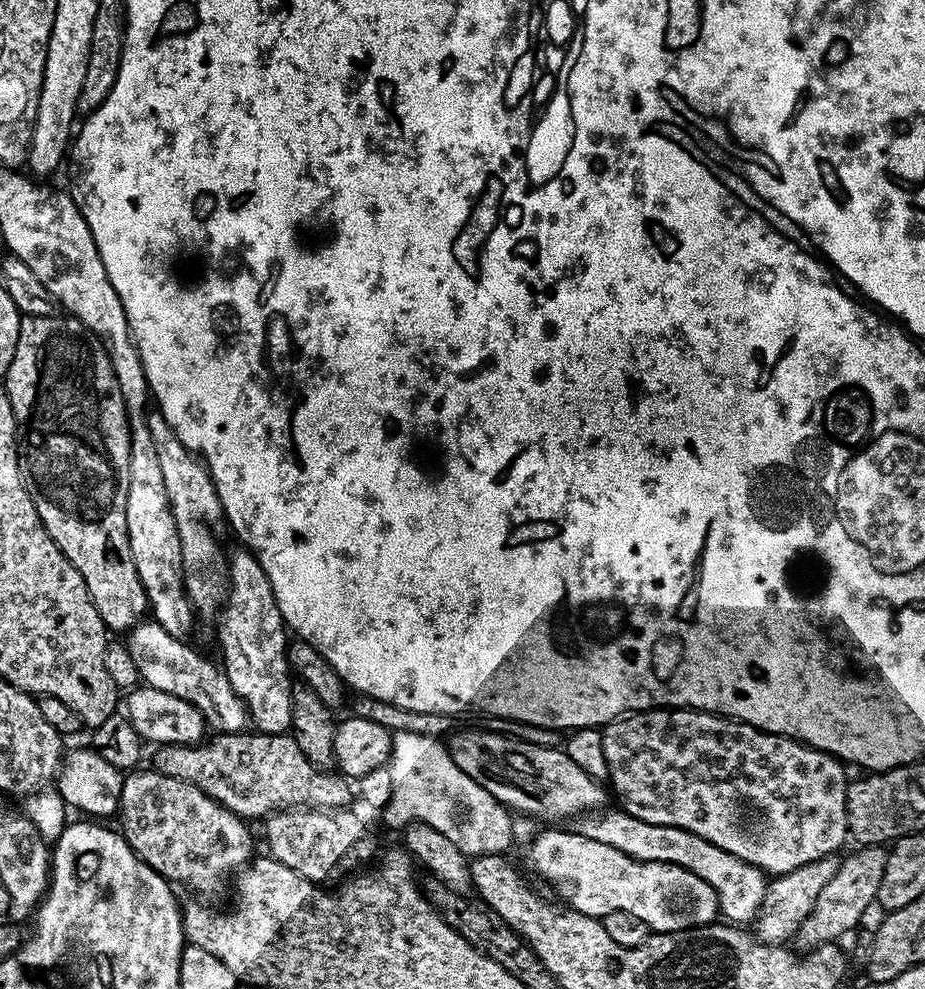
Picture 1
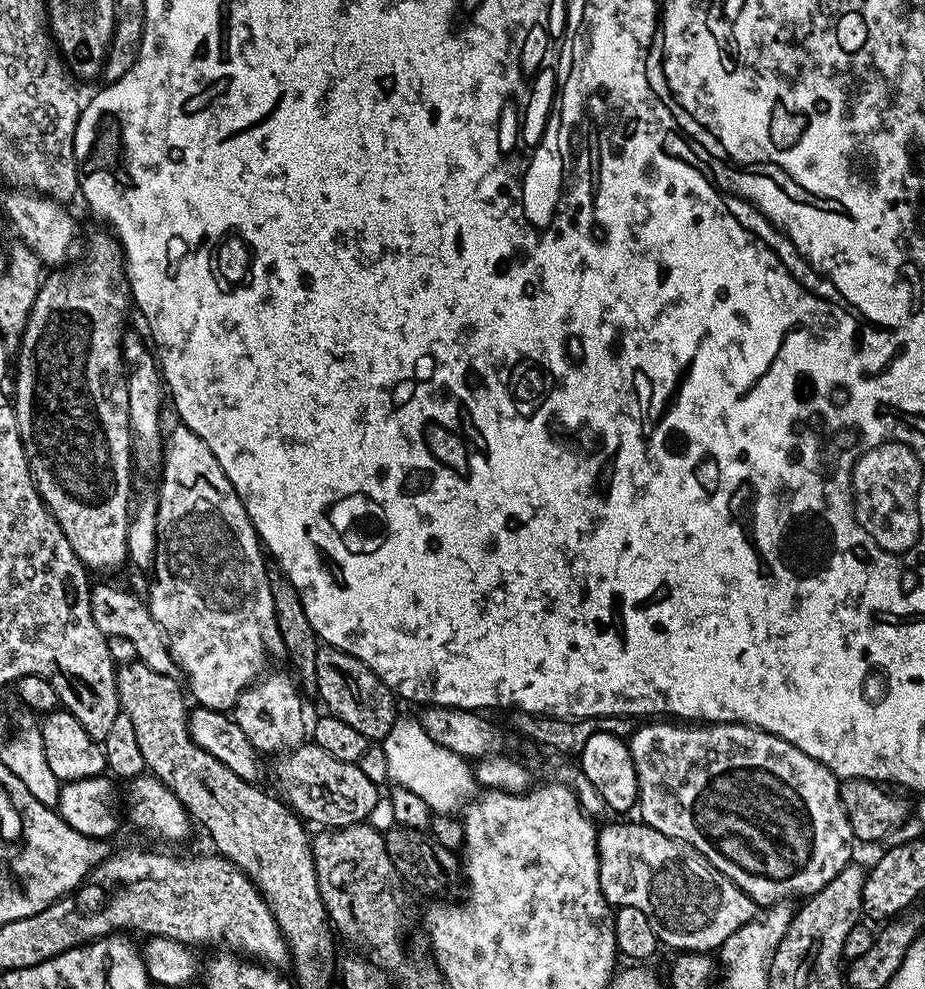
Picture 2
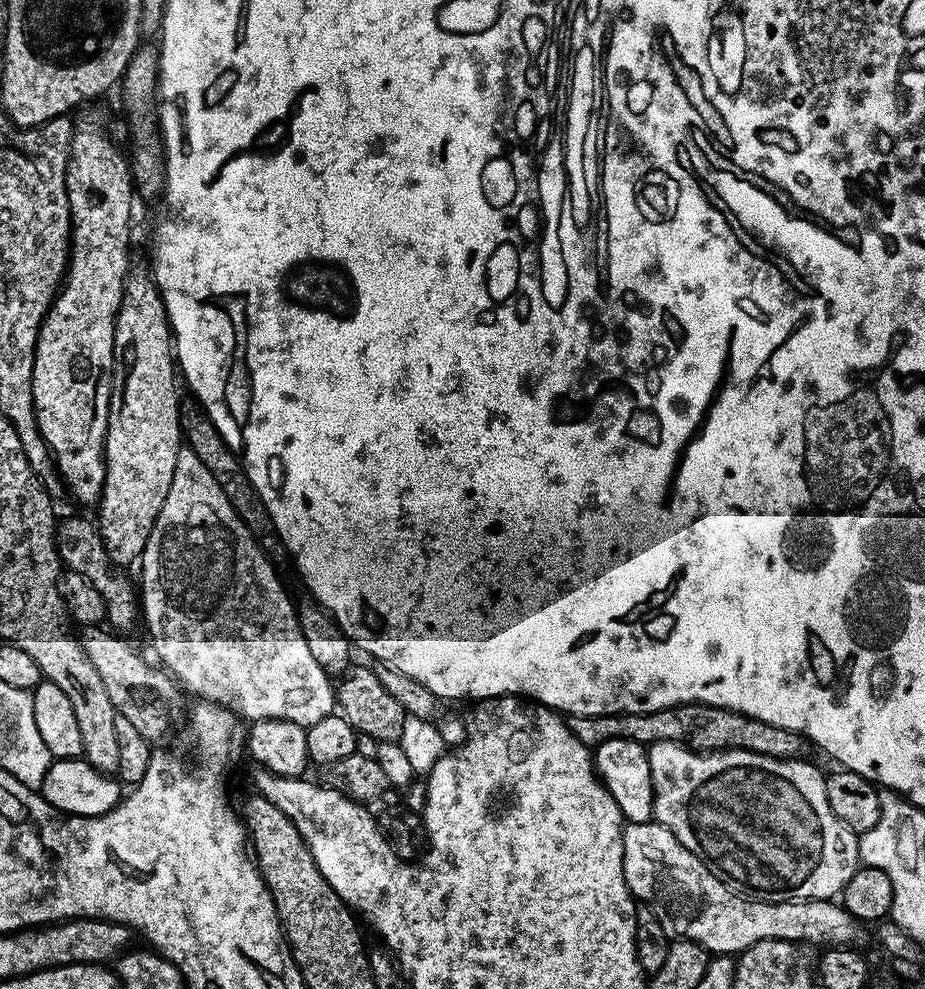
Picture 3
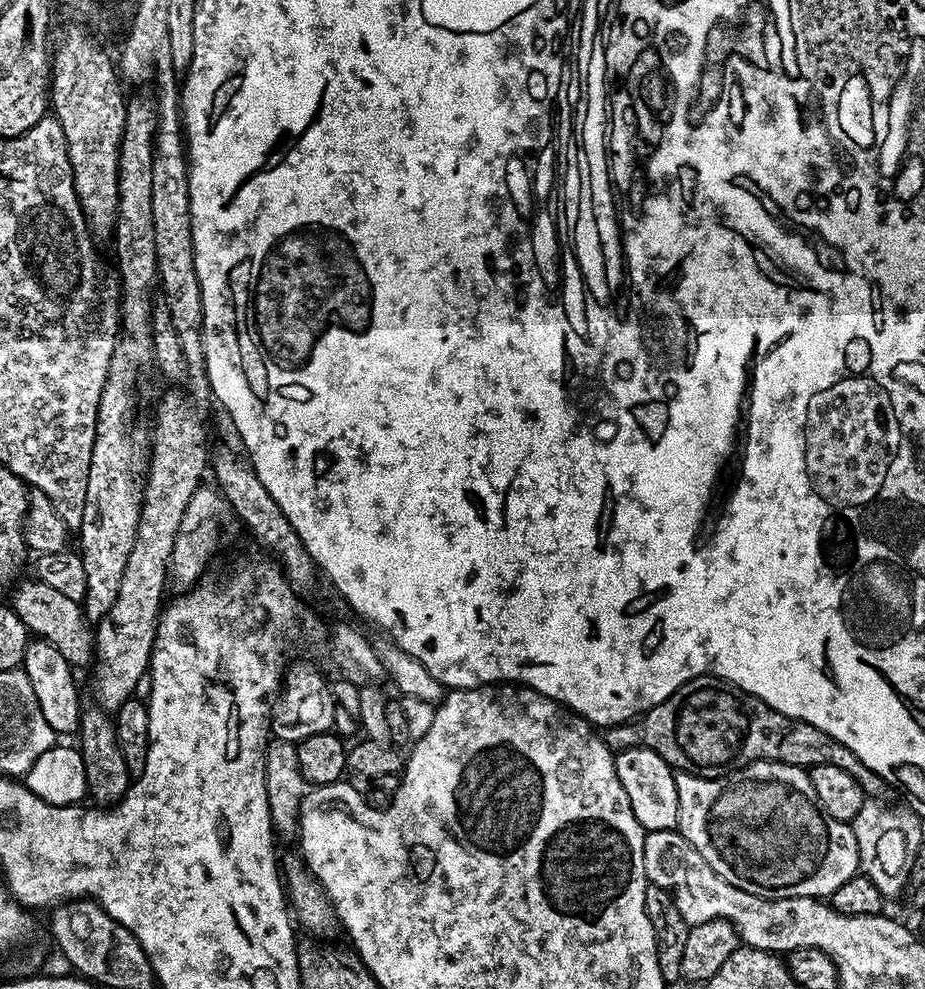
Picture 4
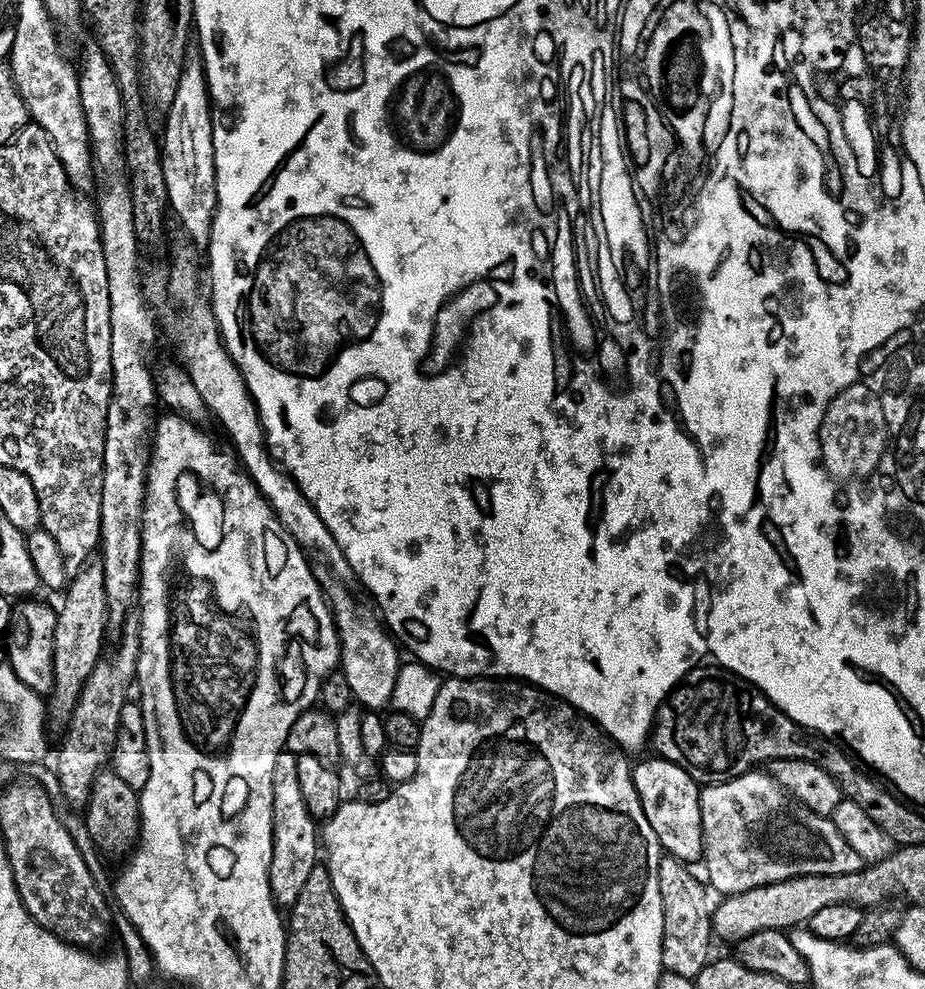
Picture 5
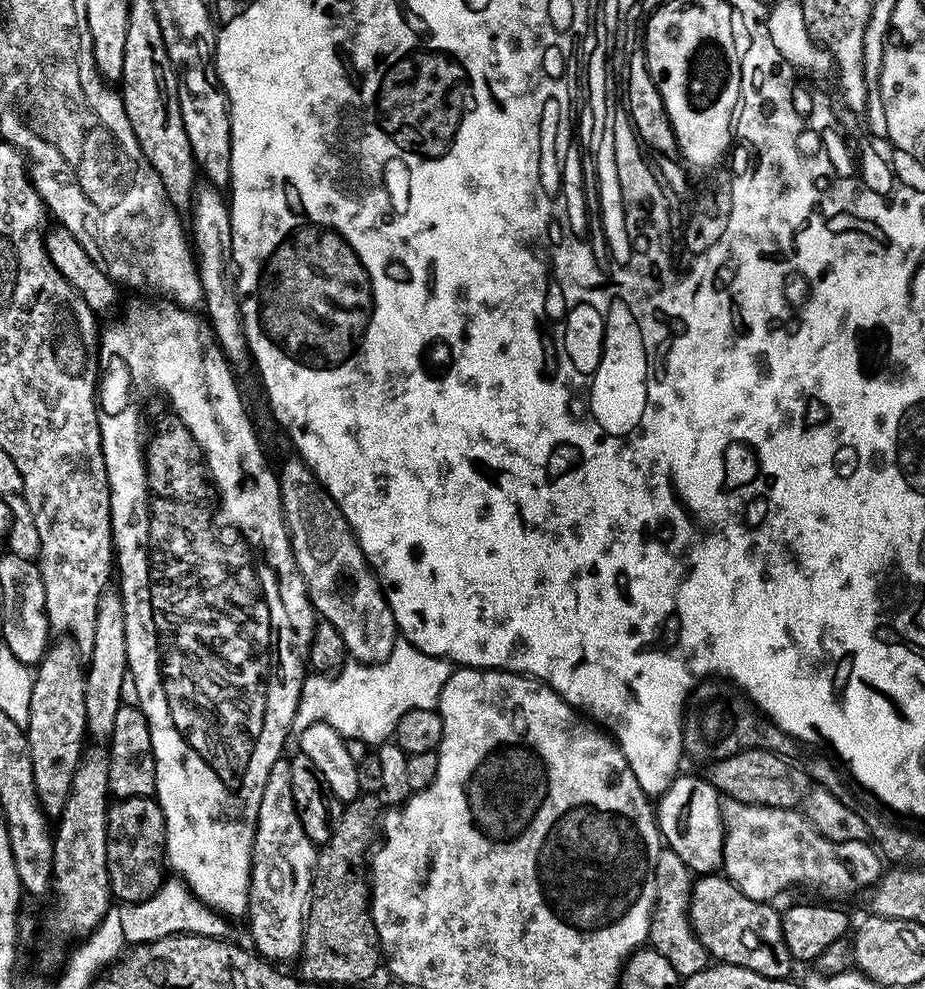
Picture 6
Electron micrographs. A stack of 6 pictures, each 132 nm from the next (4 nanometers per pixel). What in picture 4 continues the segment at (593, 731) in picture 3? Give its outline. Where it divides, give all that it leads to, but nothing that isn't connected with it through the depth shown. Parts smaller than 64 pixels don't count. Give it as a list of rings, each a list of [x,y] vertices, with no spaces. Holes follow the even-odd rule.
[[[717,676],[688,680],[649,712],[624,724],[613,724],[603,729],[602,735],[613,753],[631,748],[654,750],[676,772],[689,772],[711,780],[721,779],[726,770],[745,768],[759,760],[773,760],[805,770],[819,764],[838,766],[862,786],[868,798],[884,798],[890,792],[890,785],[878,773],[870,770],[854,750],[830,738],[826,730],[790,718],[762,702],[762,698]]]

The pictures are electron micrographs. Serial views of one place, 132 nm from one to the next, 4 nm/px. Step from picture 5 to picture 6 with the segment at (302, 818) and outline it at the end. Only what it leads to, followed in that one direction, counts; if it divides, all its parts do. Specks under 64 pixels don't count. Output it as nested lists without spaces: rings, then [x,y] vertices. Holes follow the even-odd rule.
[[[282,758],[278,762],[274,762],[274,766],[270,766],[270,775],[266,778],[266,787],[262,789],[262,802],[258,805],[258,822],[252,843],[252,881],[248,887],[248,911],[246,913],[248,932],[252,935],[251,947],[269,962],[295,961],[299,957],[304,945],[304,922],[308,910],[308,901],[312,894],[312,871],[316,868],[317,851],[317,845],[312,844],[310,838],[306,838],[306,830],[302,830],[302,822],[298,822],[298,814],[294,810],[294,790],[290,790],[290,759]]]

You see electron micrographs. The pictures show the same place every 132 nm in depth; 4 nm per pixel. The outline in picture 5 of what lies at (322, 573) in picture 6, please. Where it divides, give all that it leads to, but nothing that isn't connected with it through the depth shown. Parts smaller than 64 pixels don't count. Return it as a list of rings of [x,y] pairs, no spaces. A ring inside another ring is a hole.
[[[339,582],[327,585],[326,599],[332,610],[332,619],[336,621],[336,632],[340,636],[339,671],[344,672],[350,684],[352,699],[357,705],[365,704],[363,707],[368,710],[384,710],[391,705],[394,686],[398,682],[401,649],[386,631],[385,625],[379,619],[376,621],[363,616],[348,594],[349,589]]]

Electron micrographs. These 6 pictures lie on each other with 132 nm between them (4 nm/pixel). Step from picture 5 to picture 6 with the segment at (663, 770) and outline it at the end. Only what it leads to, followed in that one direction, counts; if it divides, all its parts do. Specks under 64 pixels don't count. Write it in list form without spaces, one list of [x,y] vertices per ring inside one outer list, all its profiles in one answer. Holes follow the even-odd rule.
[[[677,775],[655,805],[656,822],[663,843],[686,862],[694,874],[712,874],[724,862],[724,823],[720,809],[722,797],[707,778]]]

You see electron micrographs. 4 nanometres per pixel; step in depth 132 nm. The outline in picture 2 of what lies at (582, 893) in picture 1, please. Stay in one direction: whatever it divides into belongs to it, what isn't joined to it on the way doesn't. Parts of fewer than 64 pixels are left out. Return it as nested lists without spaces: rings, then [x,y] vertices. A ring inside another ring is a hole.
[[[643,822],[635,823],[636,824],[608,824],[605,828],[601,827],[599,831],[597,831],[596,849],[600,855],[600,885],[602,886],[602,894],[604,897],[607,898],[609,904],[616,908],[638,906],[638,910],[642,910],[642,914],[646,914],[646,918],[650,918],[650,926],[654,926],[654,934],[661,945],[669,944],[672,948],[680,948],[676,950],[679,950],[681,953],[698,952],[708,954],[713,950],[719,950],[723,946],[723,943],[726,942],[726,938],[729,938],[730,934],[758,916],[758,908],[753,900],[730,878],[723,876],[705,856],[698,854],[698,850],[694,850],[694,846],[690,846],[681,840],[675,840],[673,836],[662,834]]]

